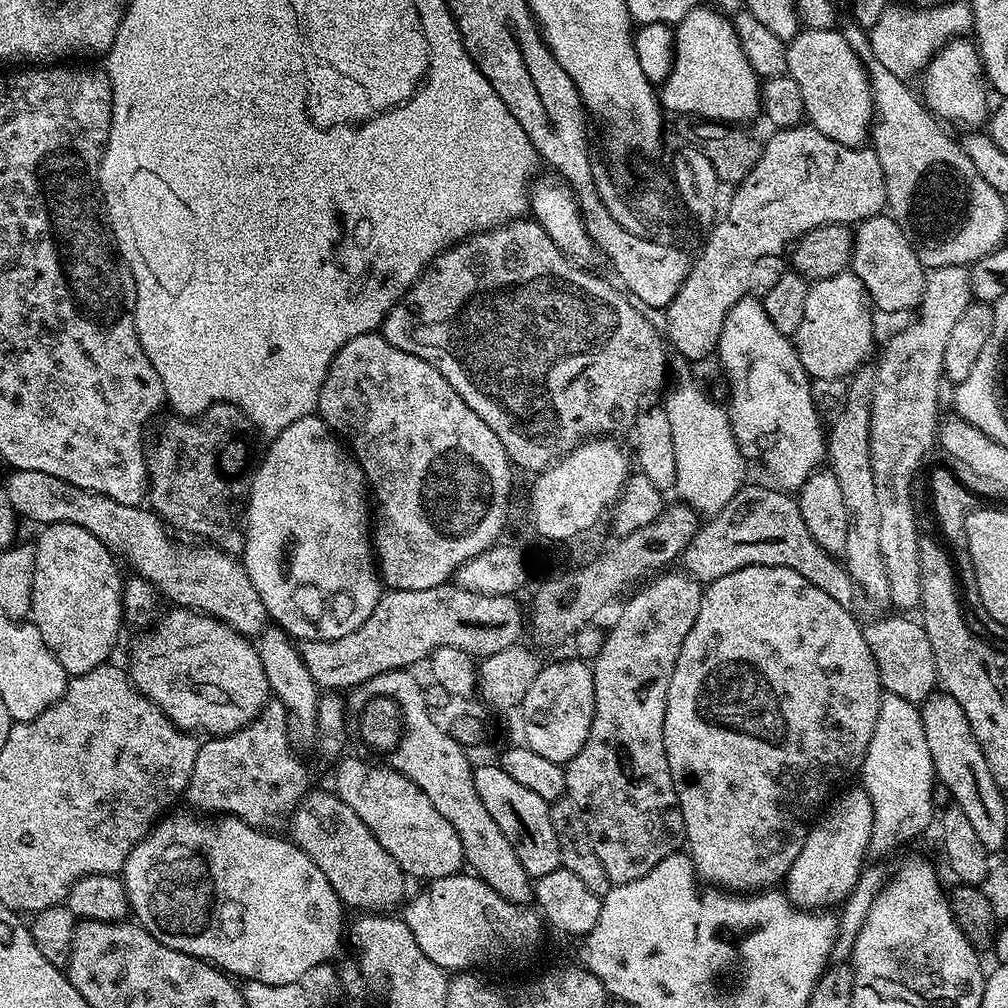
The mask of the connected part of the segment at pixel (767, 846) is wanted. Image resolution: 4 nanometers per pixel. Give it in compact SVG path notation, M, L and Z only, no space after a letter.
M746 566L742 570L734 570L734 574L726 574L726 578L711 581L704 588L698 618L694 618L694 626L690 626L690 634L686 634L686 642L682 642L678 662L670 678L664 719L664 749L684 819L686 852L692 857L697 877L705 885L732 894L755 894L779 885L787 877L790 866L794 866L794 858L798 858L802 842L806 842L814 817L833 795L832 787L843 776L863 769L870 738L874 738L874 722L878 722L882 689L878 666L874 662L874 654L870 654L861 621L856 621L852 614L849 609L834 602L826 590L818 590L814 582L806 582L802 574L782 566Z

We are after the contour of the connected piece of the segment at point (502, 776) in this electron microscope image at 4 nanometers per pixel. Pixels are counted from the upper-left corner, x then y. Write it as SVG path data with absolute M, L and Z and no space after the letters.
M499 763L475 765L472 773L474 790L478 790L478 798L482 798L490 818L506 834L510 846L514 846L514 854L518 854L518 862L522 862L522 870L533 878L542 874L550 874L550 870L558 870L560 851L558 850L558 834L554 834L554 822L550 822L549 801L538 798L534 790L522 786L515 778L510 778Z

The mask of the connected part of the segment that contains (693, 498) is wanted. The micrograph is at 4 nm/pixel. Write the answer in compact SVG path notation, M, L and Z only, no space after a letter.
M680 380L676 393L663 401L670 418L676 465L675 491L685 503L704 516L716 515L740 487L743 487L746 457L740 453L732 433L732 422L723 407L711 404L692 380Z

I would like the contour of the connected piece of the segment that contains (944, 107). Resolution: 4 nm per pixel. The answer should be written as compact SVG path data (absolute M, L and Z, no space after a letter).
M957 38L950 43L945 44L922 69L922 77L924 76L924 92L922 91L922 99L928 111L941 122L949 120L952 124L961 124L964 130L979 129L980 123L987 121L990 116L990 104L988 108L988 92L989 85L986 83L986 73L984 71L984 63L980 61L979 47L971 39Z

